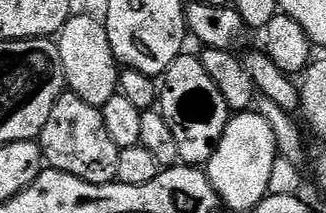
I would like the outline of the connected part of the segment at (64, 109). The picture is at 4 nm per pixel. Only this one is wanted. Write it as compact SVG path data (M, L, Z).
M71 92L61 94L54 108L50 108L46 128L42 128L38 141L43 161L51 169L78 176L78 180L99 186L116 181L121 150L106 129L106 120L102 120L100 107L86 104L86 100L78 95Z

